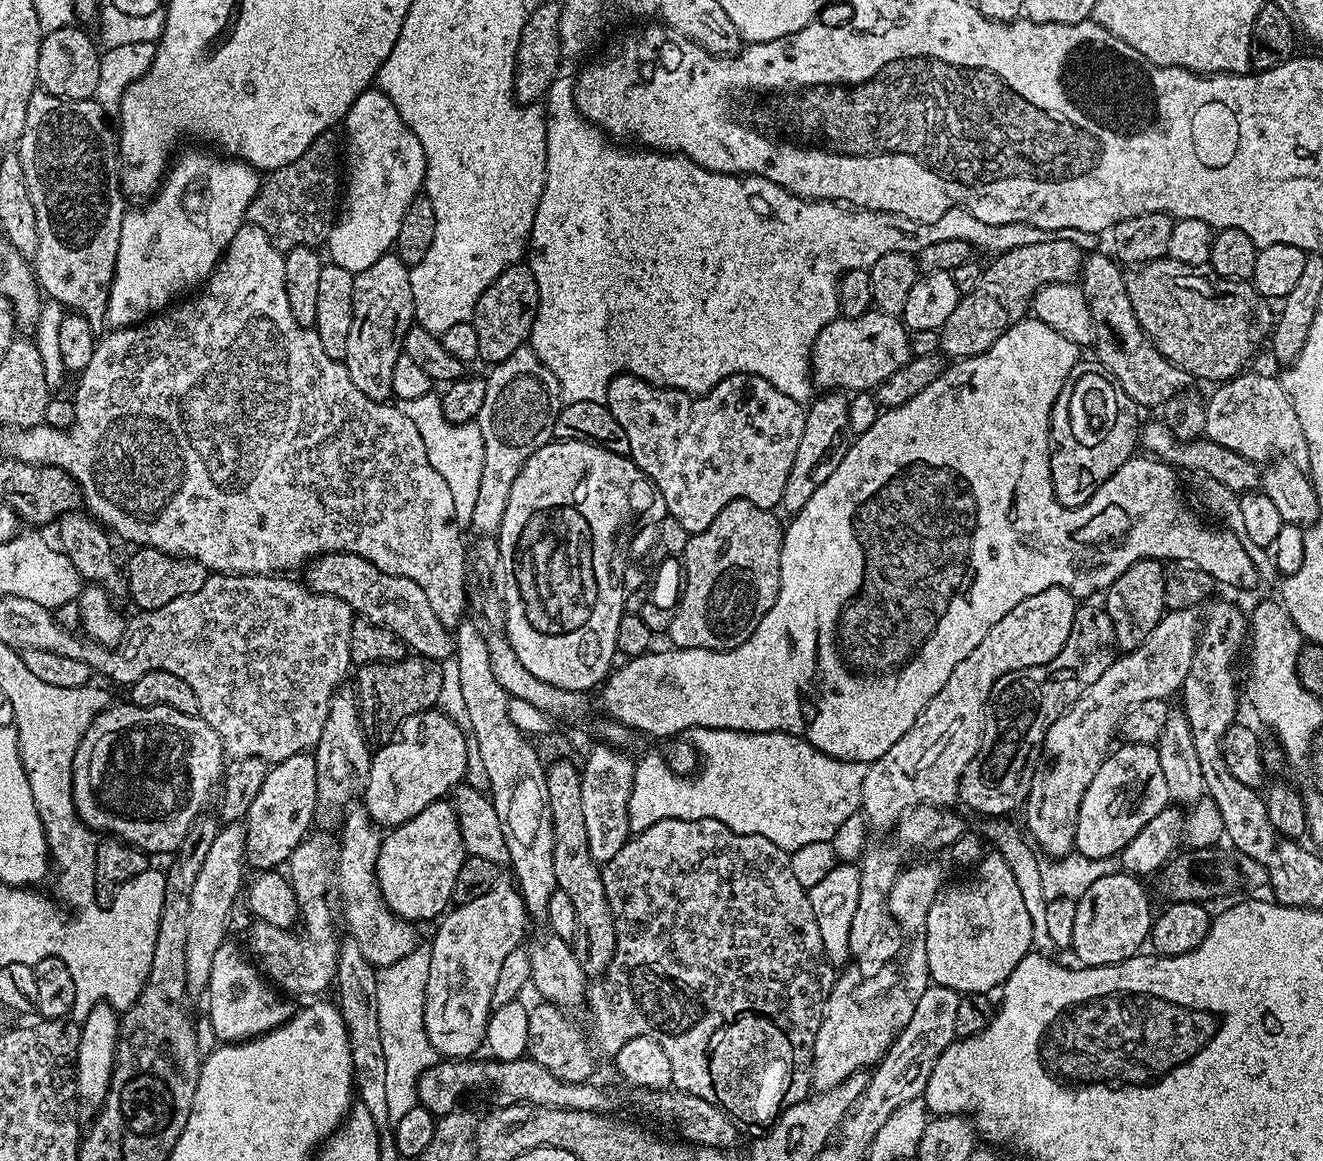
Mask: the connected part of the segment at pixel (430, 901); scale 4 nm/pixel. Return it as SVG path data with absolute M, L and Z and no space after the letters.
M447 799L435 800L433 804L426 806L426 810L422 810L422 814L410 818L404 824L395 825L389 832L392 833L383 837L376 863L376 880L380 883L380 893L384 895L384 901L404 920L421 922L420 920L428 920L436 915L439 917L449 907L458 870L462 870L466 859L460 814L455 803Z

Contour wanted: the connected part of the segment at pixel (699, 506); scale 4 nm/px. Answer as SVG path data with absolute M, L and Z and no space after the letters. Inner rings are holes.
M739 372L733 376L727 376L722 382L714 385L710 391L695 396L678 388L653 386L641 380L639 376L621 374L608 383L606 404L610 409L613 421L619 424L620 429L624 432L626 449L628 448L627 455L643 470L645 476L652 481L656 490L662 494L667 515L677 519L688 534L706 530L710 526L710 522L714 522L714 518L718 518L718 514L731 500L749 500L754 502L754 506L769 510L775 509L783 501L786 478L790 478L790 466L794 466L794 454L798 454L798 442L802 442L806 408L801 401L782 394L782 390L778 390L770 382L766 382L766 378Z

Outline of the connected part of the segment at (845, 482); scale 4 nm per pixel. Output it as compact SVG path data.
M1025 318L1009 327L988 351L963 359L955 365L956 369L945 367L936 381L930 382L904 405L881 411L870 430L859 433L856 441L847 445L838 470L834 470L834 474L830 474L830 478L818 486L814 498L806 502L804 509L791 517L792 525L787 525L784 533L778 598L762 622L758 622L752 637L737 648L729 648L727 652L677 647L664 650L664 664L672 664L672 672L680 672L680 680L688 680L688 688L672 688L672 680L664 680L664 664L656 664L656 688L642 688L648 696L648 704L632 704L624 726L630 730L641 728L644 732L687 733L693 726L738 728L746 732L786 732L789 736L807 740L827 756L837 756L839 760L857 760L859 764L867 766L882 758L882 754L886 754L886 750L890 750L890 746L894 746L894 742L898 742L898 738L902 738L902 734L914 726L922 710L926 710L929 702L940 693L940 685L947 683L948 676L954 674L954 666L967 658L980 645L982 638L986 638L989 628L993 628L996 621L1004 617L1004 613L1014 610L1015 604L1025 596L1033 596L1055 586L1068 589L1077 598L1088 598L1091 592L1099 588L1100 591L1109 588L1131 564L1139 560L1184 561L1209 572L1217 585L1254 587L1256 564L1244 549L1245 541L1227 527L1213 526L1201 519L1190 507L1185 493L1180 493L1177 469L1163 460L1133 458L1126 461L1093 491L1091 500L1078 508L1065 508L1056 499L1051 466L1046 459L1050 452L1048 427L1052 424L1056 401L1061 398L1070 377L1077 371L1076 359L1080 352L1074 341L1046 326L1046 322Z

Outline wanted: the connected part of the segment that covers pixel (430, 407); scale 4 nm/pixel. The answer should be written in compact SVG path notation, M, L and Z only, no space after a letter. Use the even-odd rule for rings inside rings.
M430 391L426 395L418 398L404 399L400 402L400 407L407 417L418 427L419 432L425 438L428 446L427 456L430 458L430 464L434 466L442 478L445 478L447 485L451 488L454 499L454 510L457 523L466 524L471 521L474 514L474 507L478 500L478 488L482 476L483 459L479 455L472 455L468 450L462 450L461 446L453 442L453 429L446 428L447 421L443 412L441 397L435 392ZM430 428L436 428L430 432ZM438 428L446 428L442 431Z

